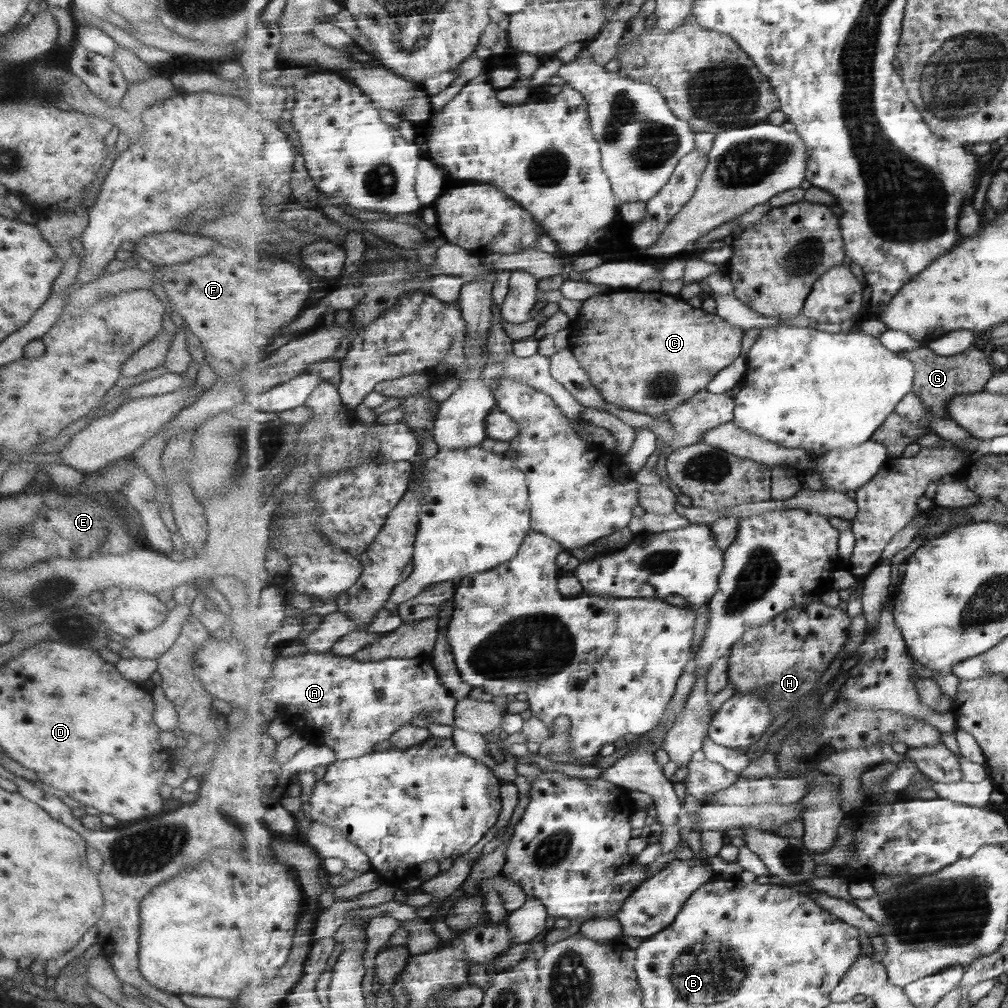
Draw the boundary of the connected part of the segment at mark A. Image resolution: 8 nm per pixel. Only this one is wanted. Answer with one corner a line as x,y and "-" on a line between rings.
331,651
326,654
313,654
306,653
303,656
293,656
292,658
282,658
279,654
274,656
275,668
273,668
273,676
267,679
266,688
263,693
267,694
269,701
276,706
281,705
281,720
283,721
283,729
293,729
294,731
302,734
302,736
310,744
325,745
333,749
338,756
339,760
345,760
348,758
359,758
366,754
371,754
375,744
384,740
391,741
393,738
393,732
397,732
399,728
403,726
419,726
419,728
429,728
431,724
445,724
451,725
455,723
456,707
458,701
449,694
449,690
443,686
440,676
437,676
436,668
433,668
434,664
429,666
429,662
423,658
423,656
417,656
417,658
389,658
381,660
379,662
359,662
351,657
344,657
341,655
335,655

